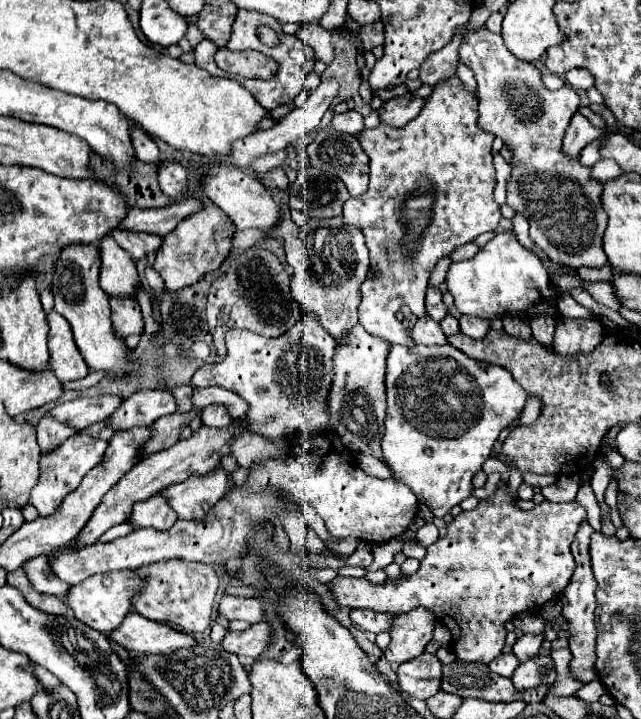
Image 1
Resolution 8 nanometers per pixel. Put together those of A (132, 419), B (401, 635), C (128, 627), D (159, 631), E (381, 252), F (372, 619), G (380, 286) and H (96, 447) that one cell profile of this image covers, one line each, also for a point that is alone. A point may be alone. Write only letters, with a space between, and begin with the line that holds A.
A
B
C D
E G
F
H

